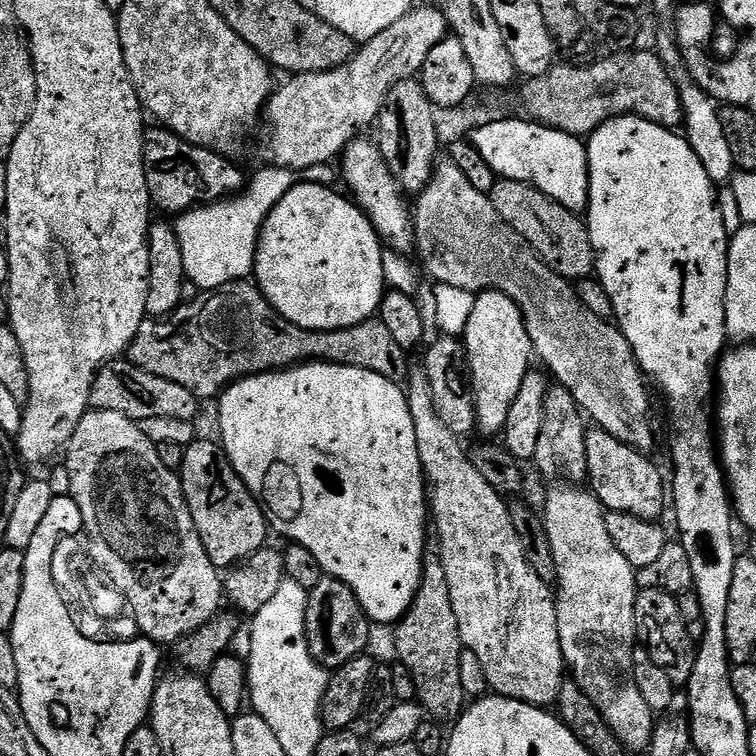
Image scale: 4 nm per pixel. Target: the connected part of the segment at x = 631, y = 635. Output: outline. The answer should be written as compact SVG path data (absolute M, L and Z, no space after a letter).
M560 482L557 485L557 488L549 490L548 497L544 500L542 519L546 538L550 538L550 550L554 550L554 595L558 638L564 663L571 679L584 691L586 698L594 702L594 706L600 711L606 726L615 734L618 742L633 754L644 754L651 746L654 713L650 706L646 706L646 698L642 698L638 686L632 680L632 653L638 640L634 618L638 591L637 569L632 568L630 562L626 562L626 558L622 558L618 546L614 546L614 541L610 539L604 517L606 509L600 503L600 499L584 486L573 486L568 482Z

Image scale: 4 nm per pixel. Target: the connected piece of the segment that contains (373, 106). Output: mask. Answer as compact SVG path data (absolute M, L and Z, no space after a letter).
M420 6L413 7L412 11L407 12L402 18L398 18L398 22L394 22L394 26L386 26L386 30L382 30L382 34L378 34L374 38L363 41L357 47L355 54L351 56L342 66L338 66L334 70L326 70L325 72L302 72L293 75L284 85L277 87L273 91L272 99L266 105L266 116L268 112L268 129L264 132L264 152L269 156L271 163L282 168L293 168L294 170L305 170L310 166L318 166L319 164L332 164L333 161L343 153L344 149L361 135L360 132L364 127L375 125L376 121L380 119L380 111L384 105L386 94L390 94L390 90L395 86L399 80L411 80L420 71L420 67L426 62L427 55L434 46L438 46L438 42L442 42L445 36L449 35L450 29L448 20L444 17L443 12L435 6L429 8L420 8Z

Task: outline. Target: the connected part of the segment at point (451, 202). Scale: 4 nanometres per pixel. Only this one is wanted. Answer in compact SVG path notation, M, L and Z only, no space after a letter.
M444 158L436 165L436 169L432 172L432 177L427 186L423 188L415 197L416 208L414 204L414 248L418 253L420 251L419 263L422 265L423 271L428 271L433 276L436 284L446 283L448 286L456 286L459 290L470 291L475 294L481 292L501 292L506 294L506 298L510 298L518 306L518 310L524 315L524 325L530 334L530 342L532 343L532 351L545 364L543 367L550 373L551 379L557 385L566 390L570 390L570 394L574 398L574 402L584 413L589 421L592 420L597 429L602 432L609 432L614 438L618 438L623 444L629 444L631 448L637 448L639 452L645 454L651 453L656 447L656 432L652 429L652 400L648 397L649 385L646 383L646 377L640 370L640 364L636 360L634 350L630 346L630 342L626 342L624 335L620 333L619 327L615 323L598 318L598 314L594 314L590 310L586 310L586 306L582 306L580 296L577 289L573 287L569 281L565 280L554 270L550 270L550 266L546 266L546 262L538 253L529 246L519 234L510 226L506 226L506 222L502 222L502 218L498 214L498 210L494 210L491 195L487 192L479 192L474 190L474 186L470 186L463 175L462 170L458 170L458 166L454 166L451 160Z

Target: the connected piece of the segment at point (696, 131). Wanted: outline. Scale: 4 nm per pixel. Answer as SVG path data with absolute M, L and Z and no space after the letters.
M671 35L658 37L654 48L661 63L668 70L668 77L675 82L676 88L680 91L680 105L684 111L683 135L694 150L694 154L698 154L698 162L702 162L702 170L706 170L713 185L727 185L737 171L737 167L734 162L734 154L730 154L730 146L726 143L726 134L722 134L722 118L717 101L696 85L696 81L688 73L688 67L680 56L680 49L674 43Z

